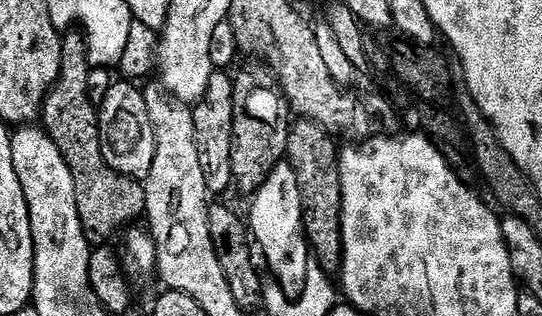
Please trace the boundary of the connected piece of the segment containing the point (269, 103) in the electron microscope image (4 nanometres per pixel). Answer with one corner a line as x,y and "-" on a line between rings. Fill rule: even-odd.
249,61
249,66
234,81
234,128
232,129
232,181
235,189
240,189
247,196
255,195
260,185
270,176
270,172
278,163
285,161
288,152
288,132
290,129
290,107
284,95
280,93
275,74
259,61

